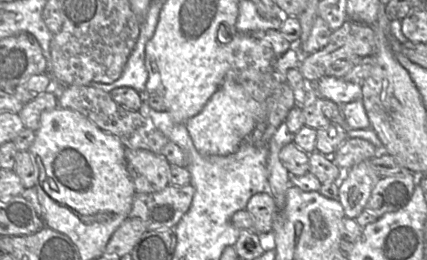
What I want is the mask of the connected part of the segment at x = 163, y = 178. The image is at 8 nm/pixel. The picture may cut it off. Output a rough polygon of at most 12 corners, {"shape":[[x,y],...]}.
{"shape":[[125,148],[137,193],[167,187],[171,165],[144,149]]}

